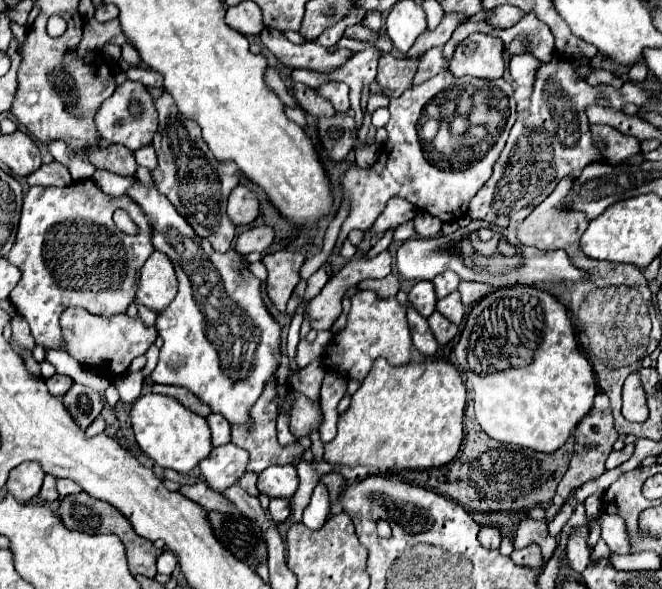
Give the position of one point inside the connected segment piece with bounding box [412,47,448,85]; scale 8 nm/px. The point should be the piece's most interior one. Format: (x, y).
(433, 60)

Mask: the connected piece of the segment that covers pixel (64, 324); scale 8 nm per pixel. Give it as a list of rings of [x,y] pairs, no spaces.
[[[70,307],[62,311],[60,327],[62,327],[62,341],[66,347],[66,353],[72,355],[82,365],[92,367],[110,377],[112,375],[118,377],[126,373],[132,359],[138,355],[144,355],[158,337],[156,327],[146,327],[140,317],[128,317],[126,313],[100,317],[80,307]]]

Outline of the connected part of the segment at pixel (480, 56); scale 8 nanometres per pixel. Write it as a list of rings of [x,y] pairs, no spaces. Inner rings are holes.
[[[486,33],[468,35],[450,59],[450,73],[454,77],[470,75],[480,79],[498,79],[506,69],[502,51],[504,45],[498,37]]]

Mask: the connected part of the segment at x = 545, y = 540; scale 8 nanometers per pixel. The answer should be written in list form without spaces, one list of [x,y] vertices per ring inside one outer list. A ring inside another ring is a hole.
[[[526,519],[520,523],[514,539],[514,549],[524,549],[530,543],[536,543],[540,547],[544,561],[548,561],[556,549],[556,539],[548,535],[548,527],[544,521]]]

